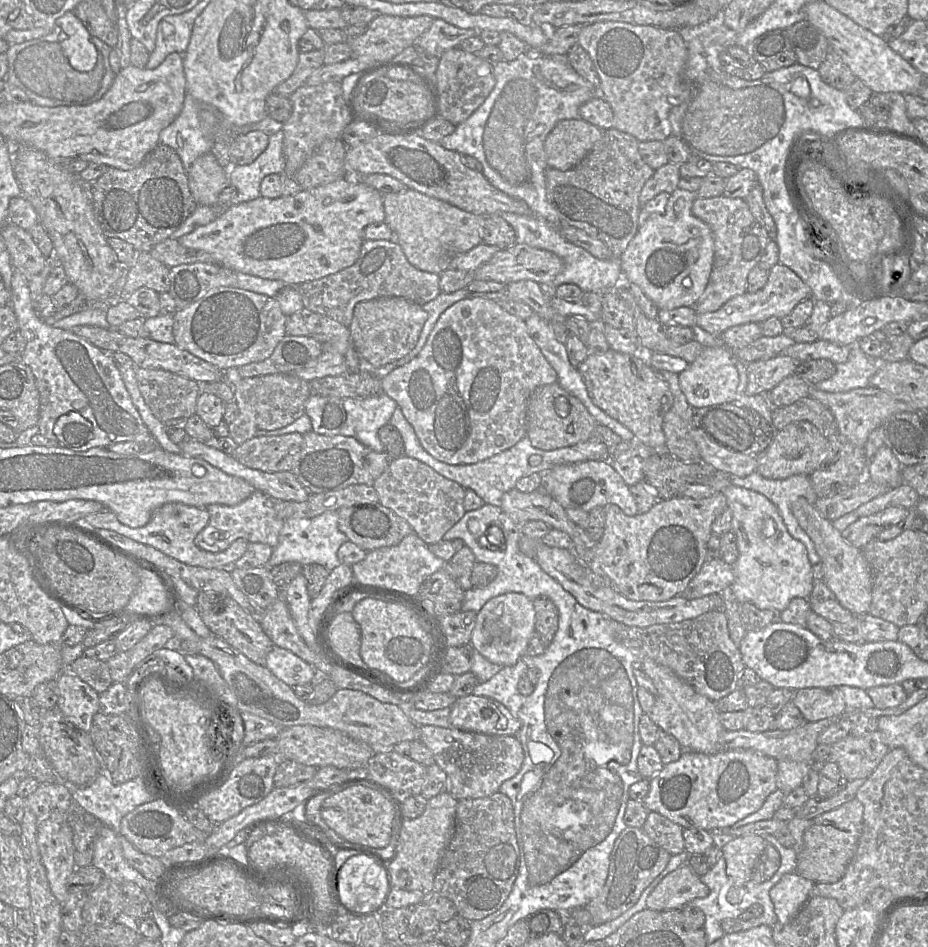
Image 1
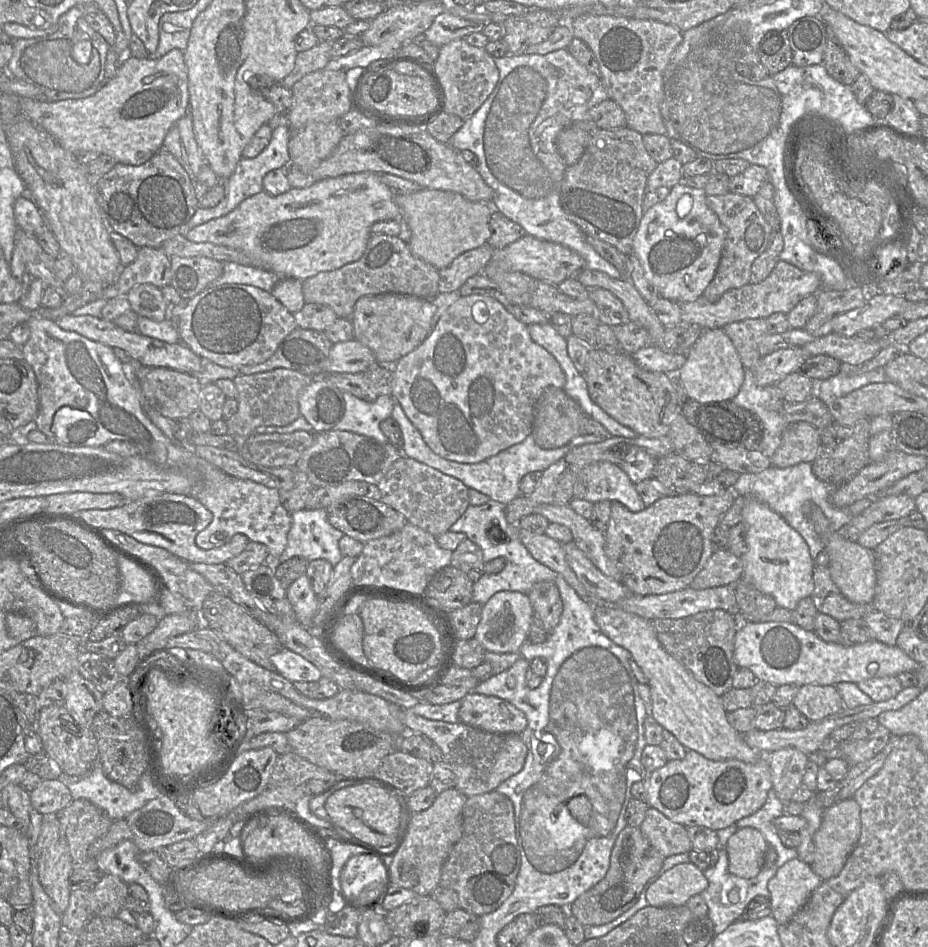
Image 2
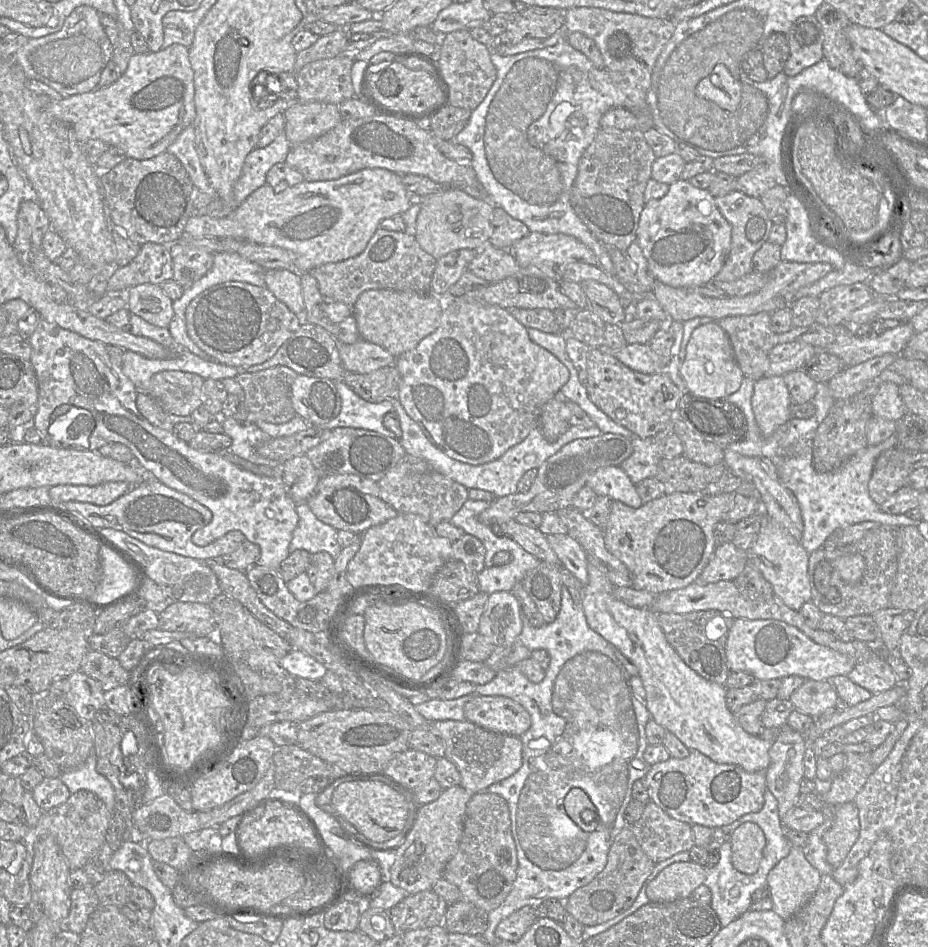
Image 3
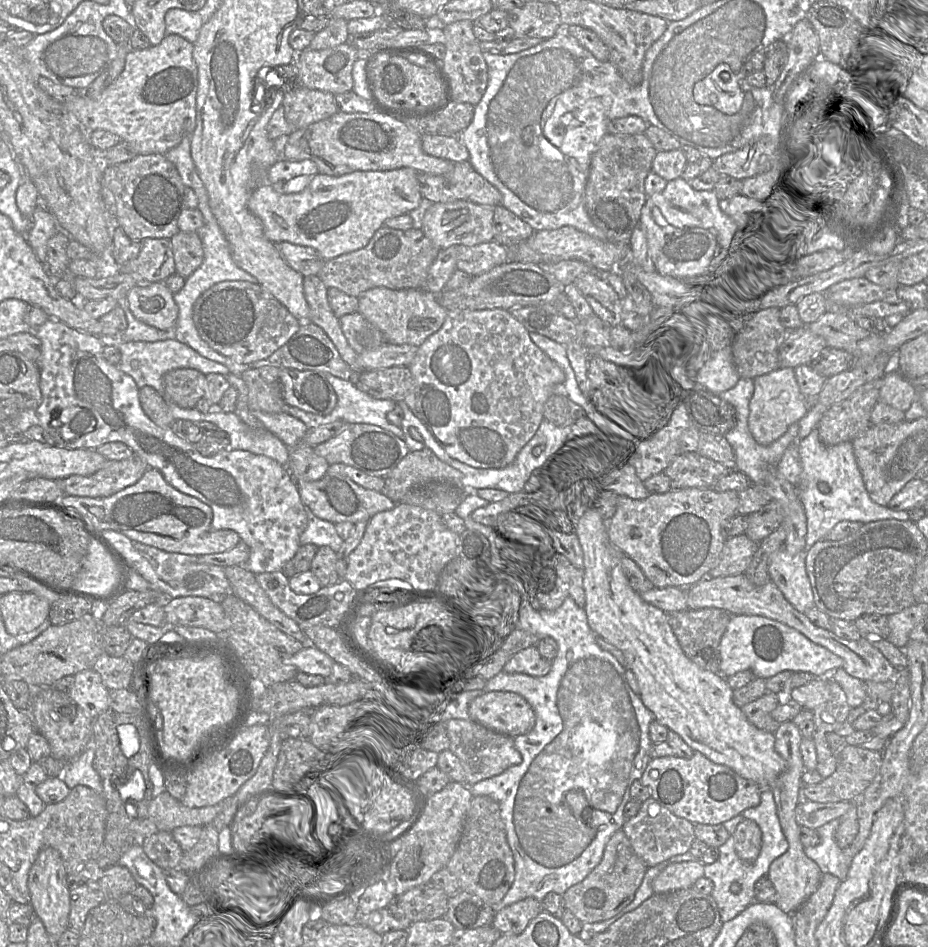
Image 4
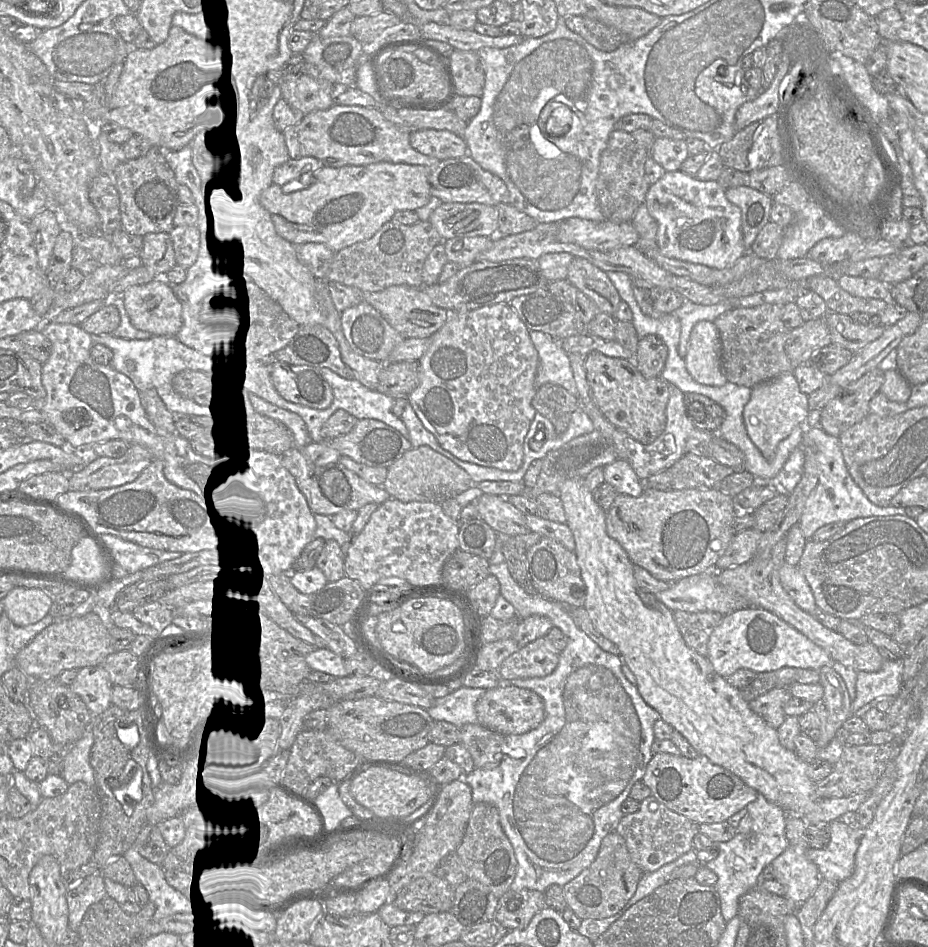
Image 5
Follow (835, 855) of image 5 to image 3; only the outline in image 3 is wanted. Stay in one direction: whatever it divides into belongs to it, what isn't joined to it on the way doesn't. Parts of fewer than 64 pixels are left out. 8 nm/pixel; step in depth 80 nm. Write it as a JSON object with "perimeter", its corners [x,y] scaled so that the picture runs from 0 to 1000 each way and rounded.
{"perimeter":[[[888,852],[888,868],[871,880],[871,890],[865,894],[865,902],[872,911],[885,923],[897,924],[899,916],[891,909],[891,894],[887,889],[887,881],[897,872],[898,863],[894,852]]]}

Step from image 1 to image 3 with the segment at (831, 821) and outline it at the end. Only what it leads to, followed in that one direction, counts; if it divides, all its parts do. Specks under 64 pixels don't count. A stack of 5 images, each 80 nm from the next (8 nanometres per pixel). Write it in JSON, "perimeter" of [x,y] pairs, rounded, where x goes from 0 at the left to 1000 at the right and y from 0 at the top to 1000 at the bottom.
{"perimeter":[[[919,847],[894,852],[898,869],[887,881],[891,909],[902,917],[912,906],[927,881],[926,855]]]}

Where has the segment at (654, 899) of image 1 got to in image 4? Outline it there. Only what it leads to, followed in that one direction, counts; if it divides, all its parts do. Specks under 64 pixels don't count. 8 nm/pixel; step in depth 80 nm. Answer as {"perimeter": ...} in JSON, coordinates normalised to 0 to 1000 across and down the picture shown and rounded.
{"perimeter":[[[753,908],[726,911],[719,914],[703,931],[705,944],[744,938],[759,925],[759,913]]]}

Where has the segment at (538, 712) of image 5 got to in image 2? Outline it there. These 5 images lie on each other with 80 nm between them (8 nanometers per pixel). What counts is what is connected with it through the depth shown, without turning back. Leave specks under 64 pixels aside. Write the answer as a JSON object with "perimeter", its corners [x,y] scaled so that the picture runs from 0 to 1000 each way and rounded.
{"perimeter":[[[506,731],[496,740],[495,760],[508,768],[538,775],[561,775],[568,768],[566,754],[545,739]]]}

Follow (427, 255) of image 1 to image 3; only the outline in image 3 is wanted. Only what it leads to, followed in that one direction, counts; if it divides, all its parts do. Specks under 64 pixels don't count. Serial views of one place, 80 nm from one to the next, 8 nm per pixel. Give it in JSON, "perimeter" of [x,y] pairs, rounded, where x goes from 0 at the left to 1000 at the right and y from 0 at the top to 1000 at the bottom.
{"perimeter":[[[481,199],[474,203],[450,208],[450,214],[453,223],[448,232],[447,251],[453,261],[470,275],[490,264],[514,263],[527,257],[531,246],[529,230],[532,216],[526,210],[512,209],[495,199]]]}

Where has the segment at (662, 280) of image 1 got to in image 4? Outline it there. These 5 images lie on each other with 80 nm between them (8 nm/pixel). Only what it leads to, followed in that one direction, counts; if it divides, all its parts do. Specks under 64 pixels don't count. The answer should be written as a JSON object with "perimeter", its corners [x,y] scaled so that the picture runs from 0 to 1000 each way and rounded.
{"perimeter":[[[736,187],[722,190],[714,202],[698,207],[690,234],[696,243],[700,270],[711,289],[742,293],[751,288],[777,287],[792,279],[795,234],[777,222],[769,200],[750,201]]]}

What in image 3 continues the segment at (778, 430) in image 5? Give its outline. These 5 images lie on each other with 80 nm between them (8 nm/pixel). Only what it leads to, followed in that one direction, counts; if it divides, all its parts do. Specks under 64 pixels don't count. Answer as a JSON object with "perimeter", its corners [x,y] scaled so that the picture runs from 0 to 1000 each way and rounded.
{"perimeter":[[[824,397],[815,401],[809,428],[822,461],[831,460],[853,442],[855,427],[844,397]]]}

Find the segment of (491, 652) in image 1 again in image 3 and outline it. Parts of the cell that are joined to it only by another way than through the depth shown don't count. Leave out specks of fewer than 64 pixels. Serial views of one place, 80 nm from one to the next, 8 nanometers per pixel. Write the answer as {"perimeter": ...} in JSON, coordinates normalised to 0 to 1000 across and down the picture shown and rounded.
{"perimeter":[[[550,624],[527,628],[517,653],[515,667],[536,682],[552,682],[564,662],[564,648],[555,629]]]}

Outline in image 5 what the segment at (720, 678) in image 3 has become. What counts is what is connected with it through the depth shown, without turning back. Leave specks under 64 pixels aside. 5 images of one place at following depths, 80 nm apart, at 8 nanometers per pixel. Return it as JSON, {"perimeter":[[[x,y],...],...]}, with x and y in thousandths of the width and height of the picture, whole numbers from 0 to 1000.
{"perimeter":[[[725,645],[728,660],[739,681],[752,691],[762,694],[766,668],[776,659],[779,649],[773,646]]]}

